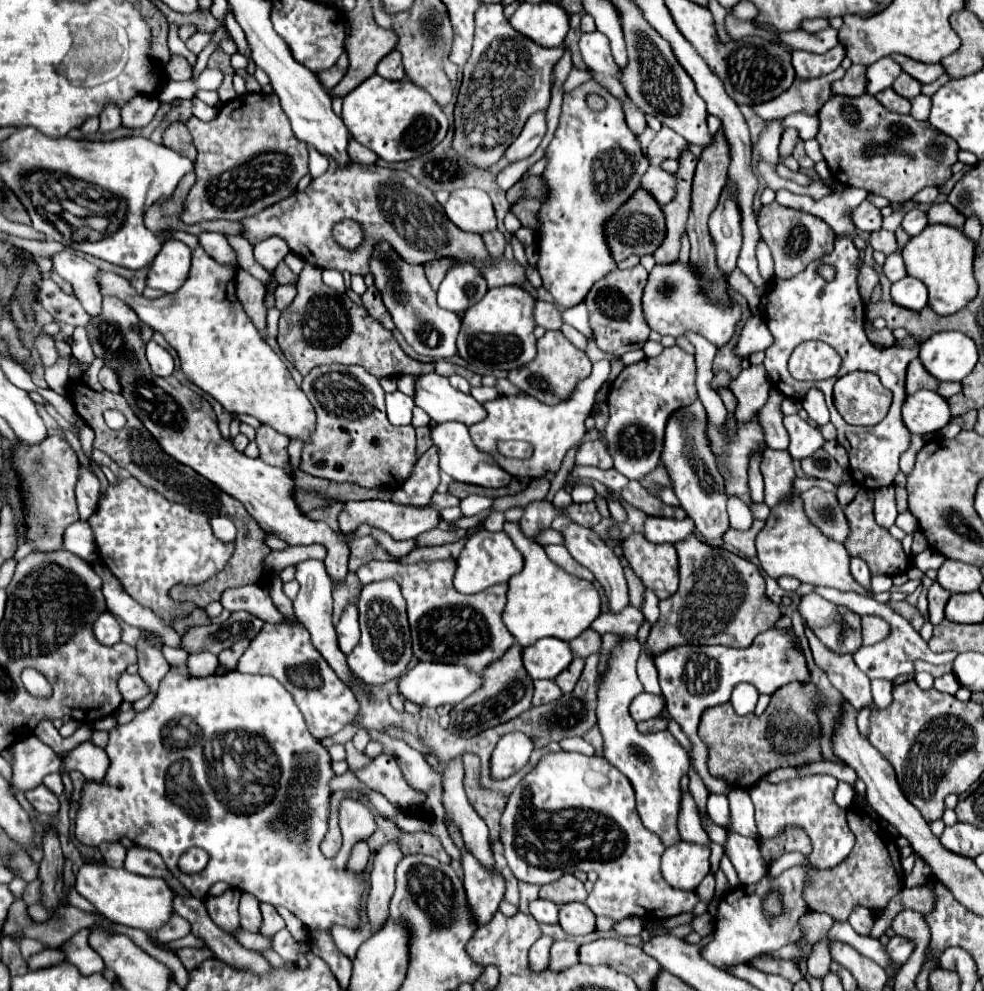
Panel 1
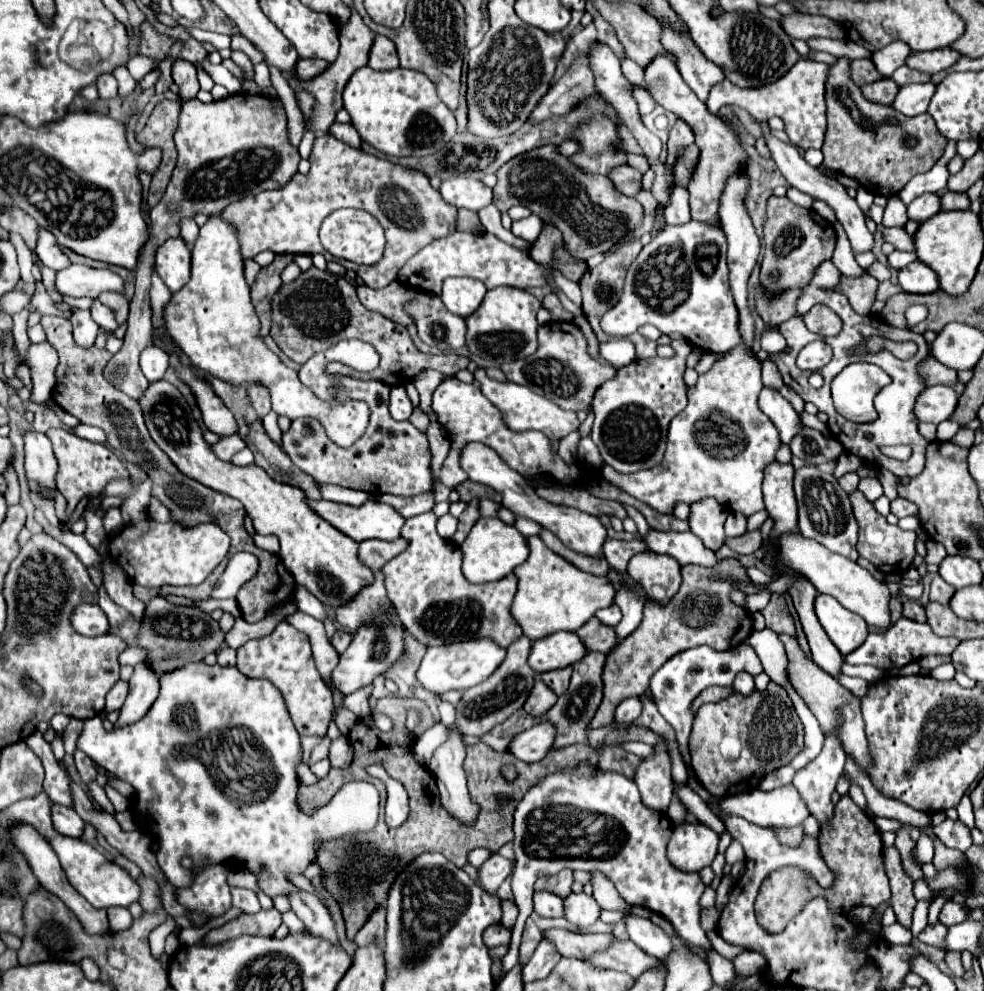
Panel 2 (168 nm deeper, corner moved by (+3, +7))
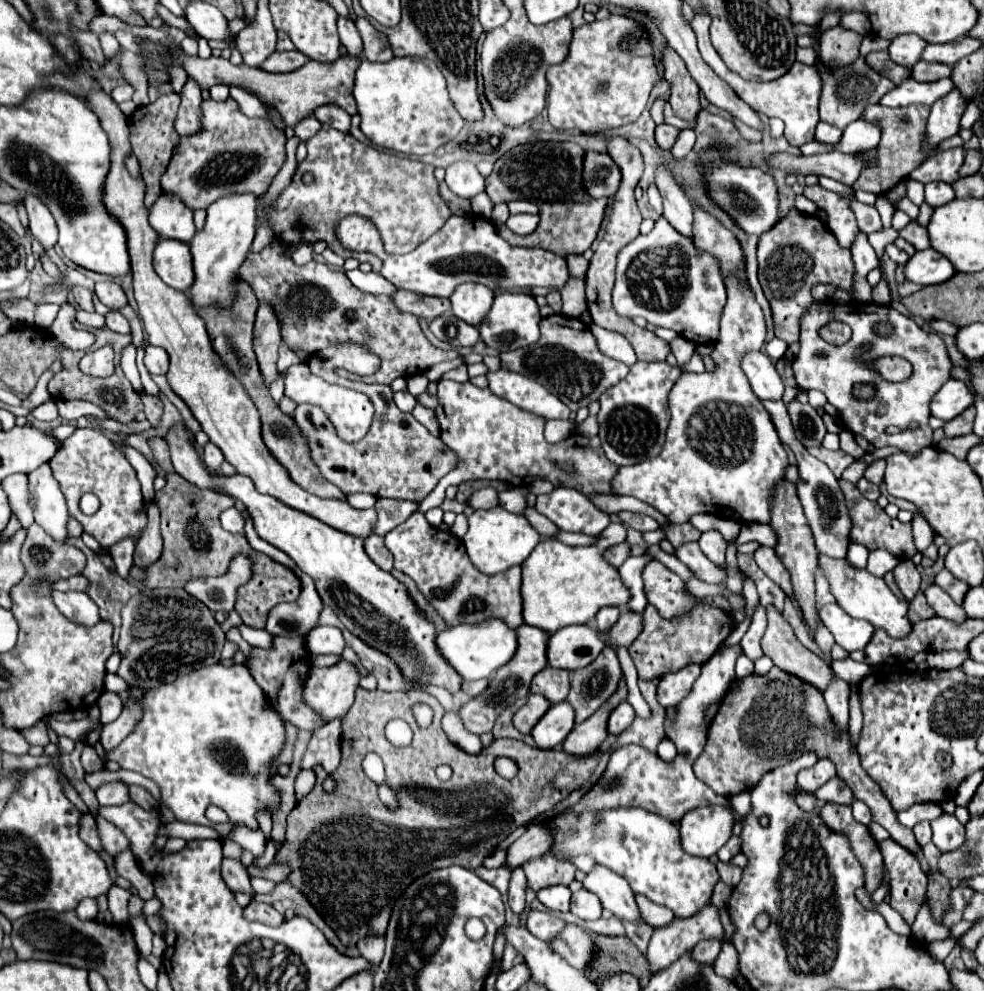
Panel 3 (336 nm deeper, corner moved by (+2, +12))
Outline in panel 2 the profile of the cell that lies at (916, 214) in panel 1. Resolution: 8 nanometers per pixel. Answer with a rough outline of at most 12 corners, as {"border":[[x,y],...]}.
{"border":[[922,194],[908,204],[908,218],[924,222],[940,212],[938,194]]}

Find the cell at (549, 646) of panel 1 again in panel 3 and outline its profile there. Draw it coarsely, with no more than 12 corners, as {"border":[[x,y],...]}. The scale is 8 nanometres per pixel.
{"border":[[569,625],[547,641],[555,669],[587,667],[605,647],[599,631]]}

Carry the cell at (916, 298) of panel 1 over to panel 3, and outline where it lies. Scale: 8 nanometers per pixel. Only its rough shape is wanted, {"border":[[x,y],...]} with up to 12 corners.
{"border":[[935,249],[917,251],[905,277],[917,285],[937,285],[955,269]]}

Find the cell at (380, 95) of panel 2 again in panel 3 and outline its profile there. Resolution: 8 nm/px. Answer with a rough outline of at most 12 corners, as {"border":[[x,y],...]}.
{"border":[[421,59],[361,61],[353,97],[379,147],[427,155],[465,119]]}

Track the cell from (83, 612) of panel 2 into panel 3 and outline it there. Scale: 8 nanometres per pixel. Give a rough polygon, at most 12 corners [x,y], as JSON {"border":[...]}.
{"border":[[55,591],[59,611],[77,625],[101,621],[99,607],[87,593]]}

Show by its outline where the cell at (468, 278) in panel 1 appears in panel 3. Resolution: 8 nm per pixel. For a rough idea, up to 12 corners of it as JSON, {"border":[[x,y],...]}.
{"border":[[463,283],[451,295],[453,315],[479,325],[493,303],[491,289]]}

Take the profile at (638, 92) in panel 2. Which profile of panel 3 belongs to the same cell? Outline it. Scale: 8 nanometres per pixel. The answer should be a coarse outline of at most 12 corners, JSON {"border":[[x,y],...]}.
{"border":[[619,15],[575,29],[547,69],[549,123],[637,121],[659,81],[649,37]]}

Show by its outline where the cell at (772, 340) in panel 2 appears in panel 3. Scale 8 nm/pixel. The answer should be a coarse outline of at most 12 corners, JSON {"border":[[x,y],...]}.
{"border":[[773,337],[765,351],[771,359],[781,359],[787,351],[787,343]]}

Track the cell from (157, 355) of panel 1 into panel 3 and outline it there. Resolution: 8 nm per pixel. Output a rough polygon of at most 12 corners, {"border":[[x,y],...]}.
{"border":[[155,345],[145,349],[145,367],[151,375],[167,373],[169,355]]}

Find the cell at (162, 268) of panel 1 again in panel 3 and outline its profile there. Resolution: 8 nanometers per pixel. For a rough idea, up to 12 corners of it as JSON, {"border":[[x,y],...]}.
{"border":[[161,239],[153,267],[169,287],[189,291],[187,243]]}

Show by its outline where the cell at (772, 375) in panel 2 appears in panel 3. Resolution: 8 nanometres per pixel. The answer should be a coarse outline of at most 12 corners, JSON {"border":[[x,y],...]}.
{"border":[[797,207],[761,235],[775,335],[799,339],[813,285],[855,291],[851,253]]}

